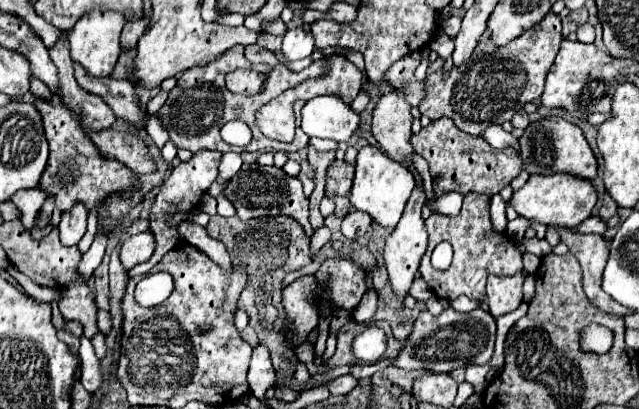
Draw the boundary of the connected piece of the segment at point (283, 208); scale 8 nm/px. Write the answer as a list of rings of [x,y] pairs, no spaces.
[[[250,164],[250,170],[240,170],[234,180],[228,182],[224,188],[224,196],[228,196],[234,202],[236,214],[242,220],[258,218],[258,216],[270,216],[270,214],[288,214],[304,226],[306,234],[312,236],[312,226],[308,222],[308,198],[302,192],[302,182],[298,178],[290,178],[284,174],[282,168],[276,166],[258,166]]]

